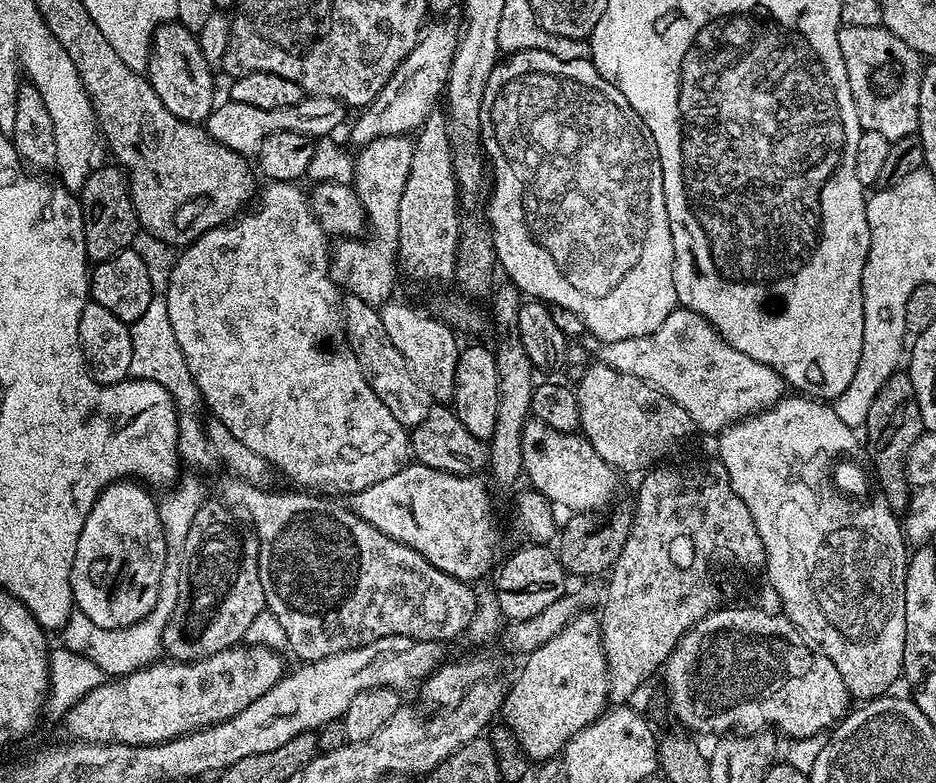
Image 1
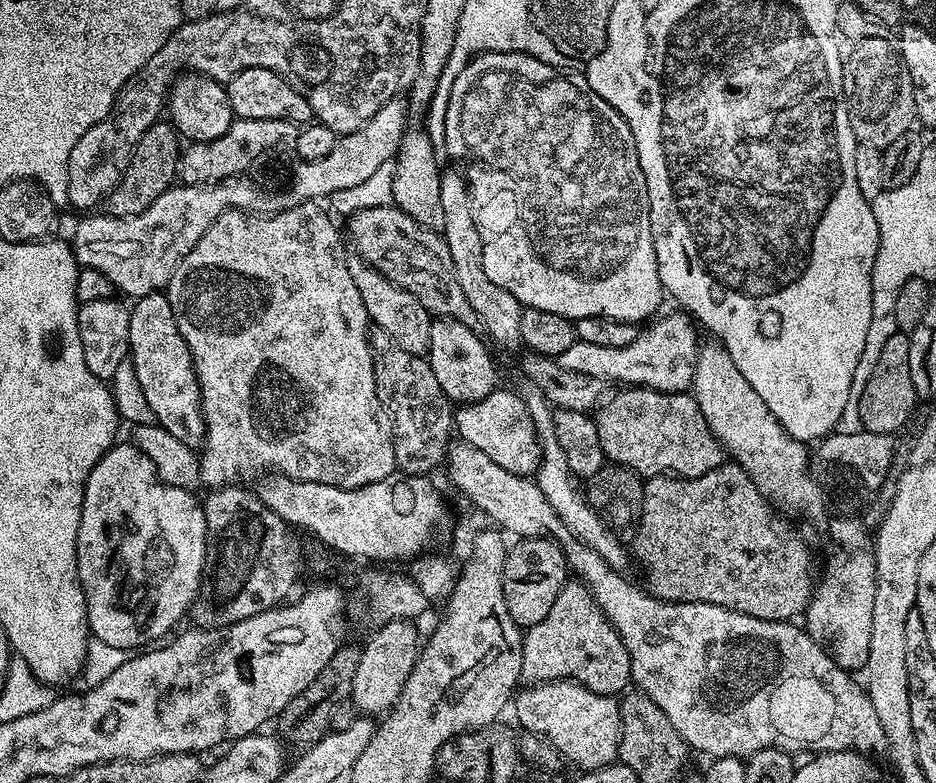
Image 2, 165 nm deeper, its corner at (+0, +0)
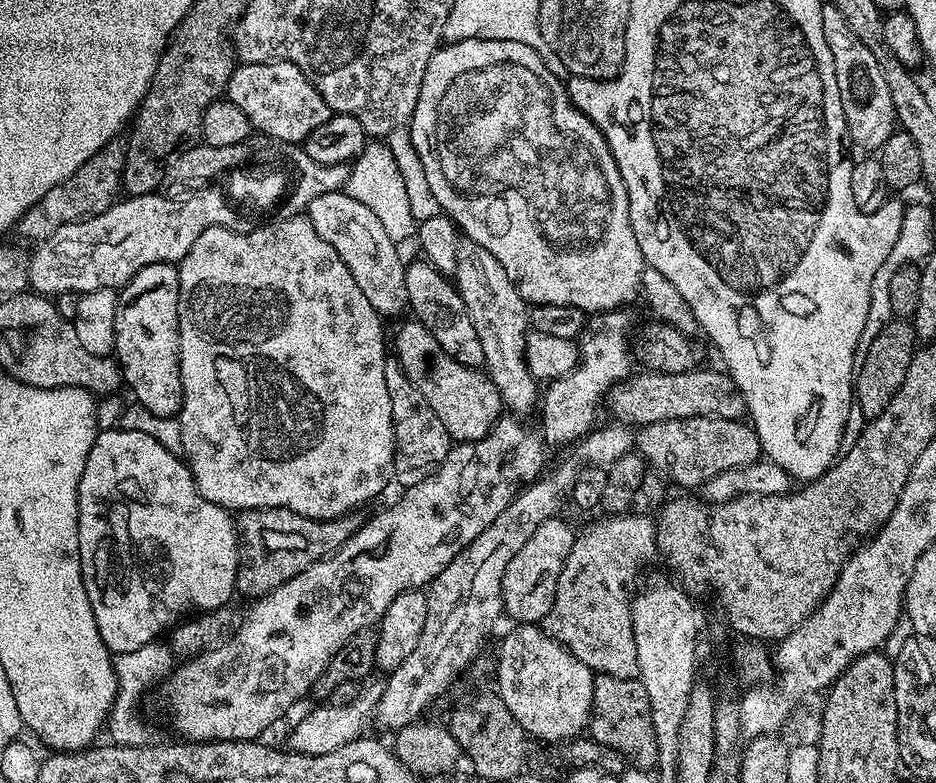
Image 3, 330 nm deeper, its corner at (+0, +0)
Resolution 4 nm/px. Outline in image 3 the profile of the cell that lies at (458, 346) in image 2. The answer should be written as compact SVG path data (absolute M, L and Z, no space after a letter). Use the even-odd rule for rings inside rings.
M417 258L413 264L411 261L405 267L404 273L411 315L419 320L422 326L426 326L430 334L434 334L434 342L438 342L438 346L442 346L442 350L446 350L446 354L450 354L454 362L480 368L484 363L482 342L474 330L474 322L470 322L466 302L462 302L455 283L423 258Z

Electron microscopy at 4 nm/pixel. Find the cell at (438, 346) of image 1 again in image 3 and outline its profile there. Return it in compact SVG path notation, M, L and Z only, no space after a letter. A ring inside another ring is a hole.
M344 190L319 195L310 202L306 209L308 221L334 246L338 258L346 262L346 270L354 274L358 290L370 298L370 306L381 317L396 316L408 308L408 291L406 290L406 260L400 257L398 244L391 240L383 229L377 215L357 199L347 195Z

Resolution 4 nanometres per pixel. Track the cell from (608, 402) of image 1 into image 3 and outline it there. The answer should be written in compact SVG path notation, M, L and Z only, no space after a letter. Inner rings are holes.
M713 416L674 418L645 424L635 433L634 444L639 455L661 476L684 488L699 489L710 478L726 470L757 463L762 456L760 439L751 423Z

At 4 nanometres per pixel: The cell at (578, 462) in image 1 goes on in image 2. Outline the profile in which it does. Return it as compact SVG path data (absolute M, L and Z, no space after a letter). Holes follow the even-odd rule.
M504 386L497 387L495 392L490 393L478 404L457 407L454 412L454 432L463 443L482 450L482 454L486 454L492 461L498 462L498 466L502 466L502 470L510 470L510 474L531 477L540 464L540 440L536 437L534 422L526 410L526 402L515 391L507 392Z

